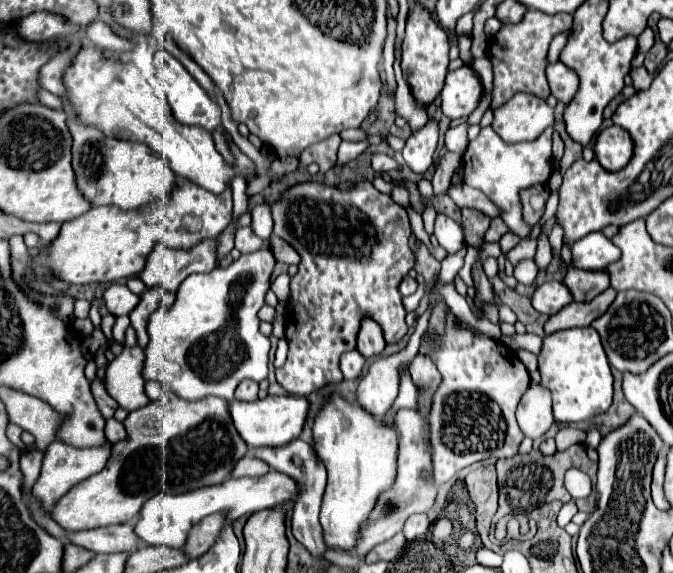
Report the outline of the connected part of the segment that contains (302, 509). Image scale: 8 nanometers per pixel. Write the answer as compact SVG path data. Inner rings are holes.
M293 440L291 444L279 446L279 448L249 448L249 452L257 458L261 458L263 462L269 464L269 468L275 468L287 476L291 476L299 488L297 500L293 504L293 518L291 518L291 528L293 528L293 536L313 554L313 556L321 556L327 546L323 542L323 530L319 524L319 508L321 508L321 498L325 492L325 480L327 480L327 472L325 466L321 464L321 460L317 458L317 454L313 452L313 446L303 442L303 440Z

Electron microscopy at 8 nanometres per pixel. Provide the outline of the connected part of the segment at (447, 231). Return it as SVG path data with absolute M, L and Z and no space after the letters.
M437 214L437 218L435 218L435 236L437 236L439 244L449 254L453 254L453 252L457 252L457 250L461 250L465 246L461 226L455 220L451 220L449 216L445 216L445 214Z

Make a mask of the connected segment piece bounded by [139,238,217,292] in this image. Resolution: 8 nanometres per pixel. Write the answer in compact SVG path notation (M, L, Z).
M207 238L195 248L177 250L157 244L147 256L147 264L139 278L145 286L165 286L169 292L177 292L179 284L195 272L211 272L217 262L217 238Z

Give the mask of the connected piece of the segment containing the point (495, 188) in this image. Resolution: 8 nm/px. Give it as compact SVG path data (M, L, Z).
M487 126L487 128L481 128L479 136L469 142L467 152L463 156L465 184L485 192L487 198L503 210L501 218L505 220L509 230L521 238L531 234L531 226L523 226L525 222L521 216L519 192L523 188L529 188L533 184L545 184L549 180L551 176L551 134L553 134L553 126L543 130L543 134L533 142L507 144L495 134L491 126Z

